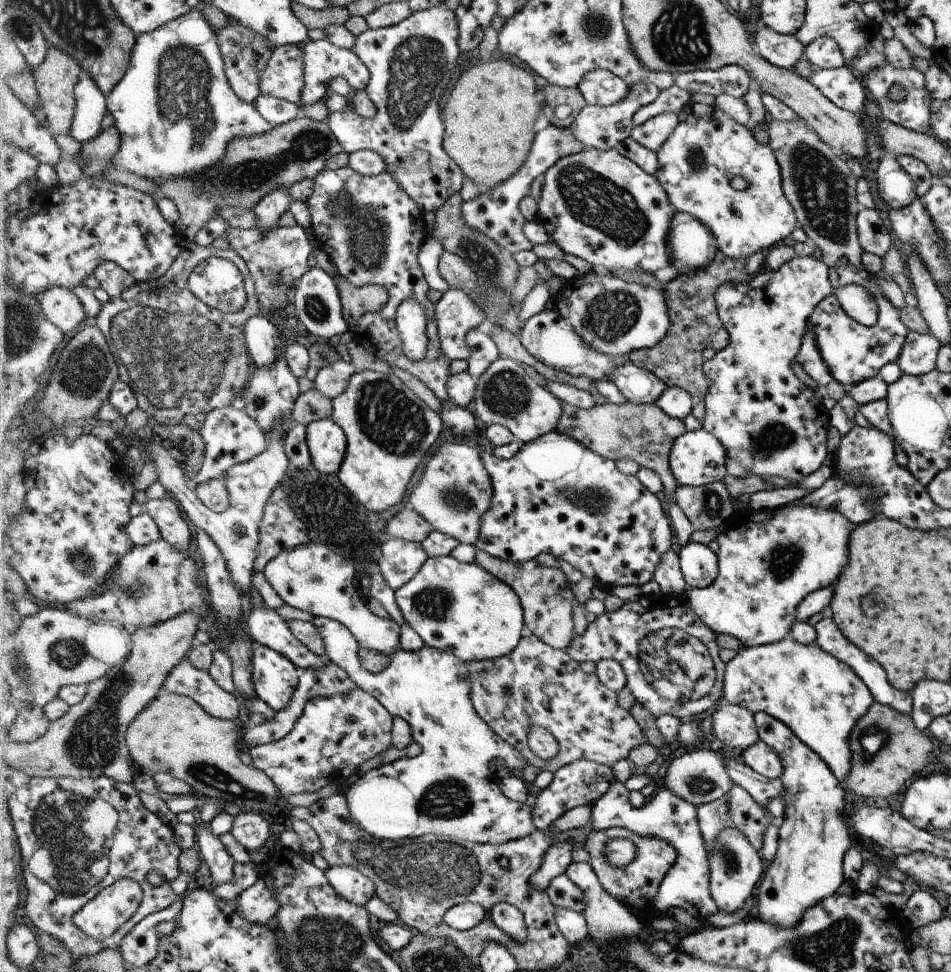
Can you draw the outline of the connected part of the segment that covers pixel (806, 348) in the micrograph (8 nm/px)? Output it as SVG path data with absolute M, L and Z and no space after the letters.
M808 331L807 336L803 338L803 348L800 349L798 360L804 372L811 376L814 382L818 382L820 386L828 386L834 380L834 376L823 361L816 335L813 335L811 331Z

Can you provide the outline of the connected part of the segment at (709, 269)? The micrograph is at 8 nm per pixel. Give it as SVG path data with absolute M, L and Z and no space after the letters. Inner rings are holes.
M722 251L716 254L716 260L710 266L704 267L704 270L697 270L693 275L678 275L668 283L664 284L665 295L667 298L668 314L671 319L671 328L667 330L667 336L658 344L647 349L635 350L628 354L630 362L634 363L638 368L643 368L653 372L660 380L665 382L666 387L680 387L694 399L698 404L708 392L709 382L703 371L702 350L711 346L712 338L722 328L723 324L717 314L717 306L715 303L715 292L722 283L744 283L749 280L750 276L746 272L746 262L748 258L733 259L726 256Z

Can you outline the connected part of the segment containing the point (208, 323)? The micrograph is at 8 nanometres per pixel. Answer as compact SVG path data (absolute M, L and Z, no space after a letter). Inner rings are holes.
M197 242L190 243L188 250L180 254L179 260L169 270L167 278L160 281L138 282L123 295L104 303L97 324L107 335L108 342L112 343L112 352L121 370L121 380L134 388L139 407L163 425L181 425L192 414L209 414L216 409L232 407L237 398L244 396L248 377L254 370L250 351L247 349L246 324L252 317L261 314L255 279L246 266L243 255L236 249L229 248L224 254L224 249L217 250L200 246ZM212 256L234 256L234 262L244 273L247 301L243 311L228 313L217 310L216 307L204 304L188 287L194 270L203 260Z

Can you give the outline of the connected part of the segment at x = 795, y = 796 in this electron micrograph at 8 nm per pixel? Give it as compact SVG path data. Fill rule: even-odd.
M756 713L754 718L759 738L776 751L783 766L783 773L779 779L783 784L782 798L785 813L778 826L777 853L767 872L764 873L764 880L760 882L755 896L756 905L751 915L776 926L793 927L802 921L803 914L808 909L814 908L820 901L831 897L844 882L843 858L852 844L848 835L847 814L845 813L851 796L835 777L831 767L824 762L823 758L820 758L819 754L816 754L816 751L801 740L791 727L766 713Z

